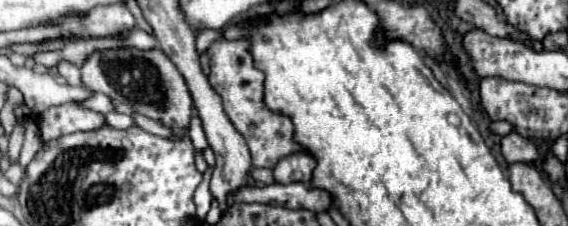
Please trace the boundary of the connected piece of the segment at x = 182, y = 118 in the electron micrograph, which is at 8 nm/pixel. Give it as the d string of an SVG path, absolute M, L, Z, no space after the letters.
M116 49L94 53L82 71L82 81L94 93L104 93L120 103L130 105L136 113L160 121L172 131L188 129L194 115L194 101L184 77L178 73L176 65L160 51L138 51L138 49Z

